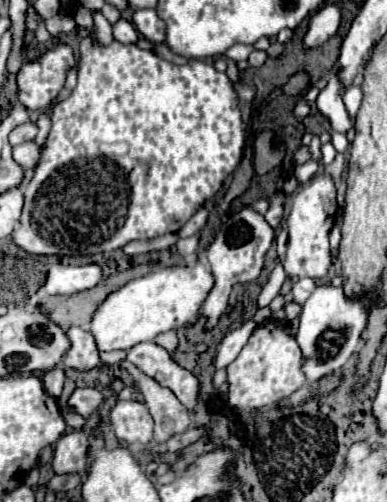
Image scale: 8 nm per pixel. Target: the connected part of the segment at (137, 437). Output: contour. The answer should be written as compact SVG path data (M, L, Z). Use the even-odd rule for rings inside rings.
M118 401L110 411L110 423L120 441L142 445L150 445L152 441L152 417L144 403Z

